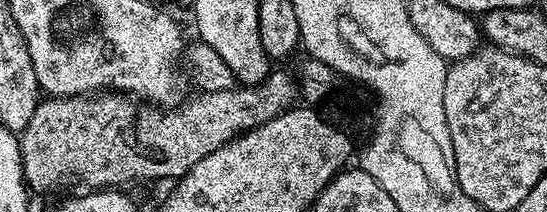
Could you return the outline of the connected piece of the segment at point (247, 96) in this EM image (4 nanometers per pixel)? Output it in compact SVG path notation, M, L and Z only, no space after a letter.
M273 68L267 79L257 85L213 93L200 91L195 95L197 97L189 96L175 107L163 111L155 104L145 103L121 91L101 91L78 97L49 96L41 100L34 115L30 115L30 123L26 123L18 135L24 184L36 194L48 193L67 181L81 181L84 187L95 191L124 187L127 181L156 181L159 177L179 179L190 171L190 167L194 167L194 163L198 163L198 159L206 159L206 155L218 151L240 134L262 123L270 123L270 119L279 113L293 108L298 101L298 81L286 70Z

